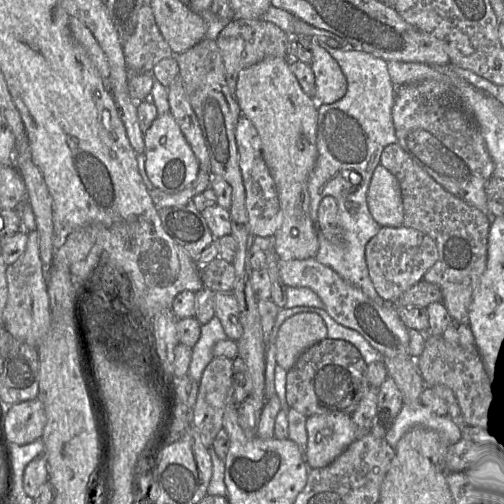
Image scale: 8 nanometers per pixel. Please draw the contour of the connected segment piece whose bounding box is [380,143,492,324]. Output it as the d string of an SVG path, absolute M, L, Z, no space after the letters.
M397 143L385 147L380 164L393 173L400 183L404 225L427 234L436 242L438 259L425 273L423 280L441 289L442 302L454 320L469 324L469 309L487 266L491 215L447 191Z

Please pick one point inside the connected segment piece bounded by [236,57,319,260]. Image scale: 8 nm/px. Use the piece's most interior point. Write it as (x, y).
(269, 95)

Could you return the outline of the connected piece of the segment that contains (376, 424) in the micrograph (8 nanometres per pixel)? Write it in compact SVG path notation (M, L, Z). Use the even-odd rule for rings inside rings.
M388 376L378 389L377 411L371 424L371 433L386 439L402 406L402 393L393 378Z

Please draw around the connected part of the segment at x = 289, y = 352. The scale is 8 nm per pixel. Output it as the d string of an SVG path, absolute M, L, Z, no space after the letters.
M301 312L287 318L276 336L276 362L285 371L311 346L328 338L323 319L313 312Z

